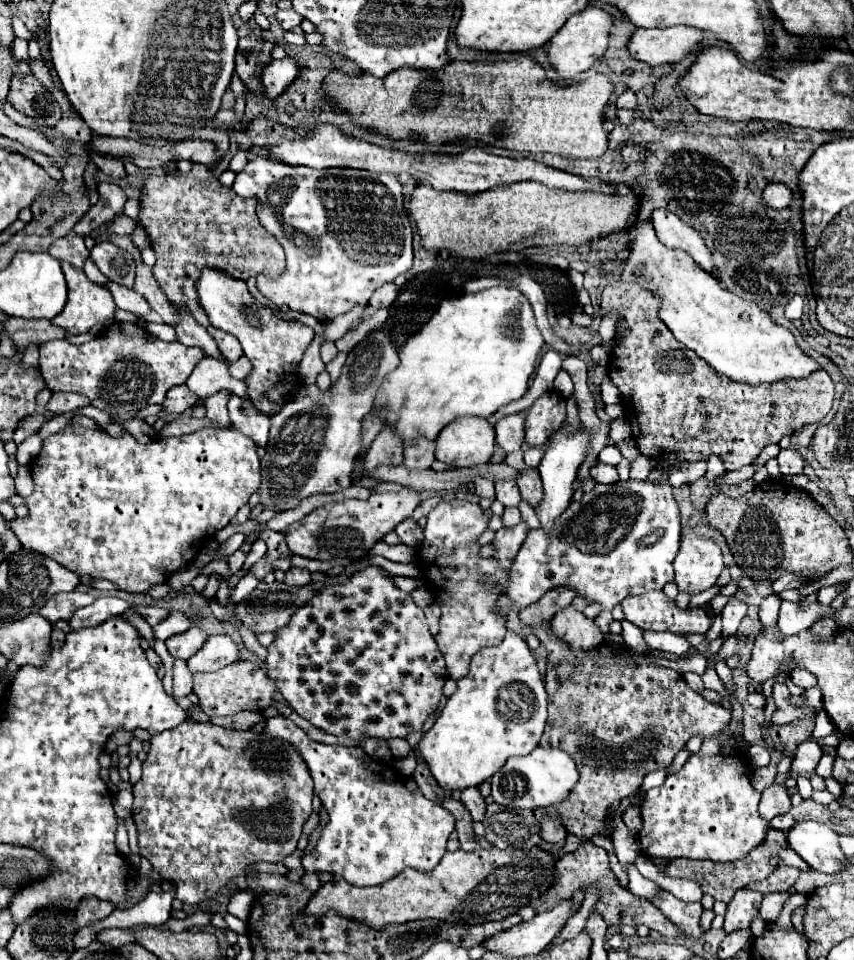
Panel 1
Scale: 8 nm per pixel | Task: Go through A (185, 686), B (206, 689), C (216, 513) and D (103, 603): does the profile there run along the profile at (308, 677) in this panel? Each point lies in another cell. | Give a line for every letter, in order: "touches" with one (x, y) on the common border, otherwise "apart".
A: apart
B: touches (272, 679)
C: apart
D: apart

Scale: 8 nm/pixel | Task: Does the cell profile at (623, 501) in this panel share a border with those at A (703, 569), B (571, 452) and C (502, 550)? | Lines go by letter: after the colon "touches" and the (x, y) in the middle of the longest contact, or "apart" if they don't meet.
A: touches (675, 557)
B: touches (555, 519)
C: touches (518, 550)

